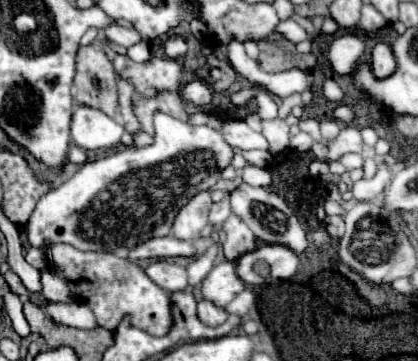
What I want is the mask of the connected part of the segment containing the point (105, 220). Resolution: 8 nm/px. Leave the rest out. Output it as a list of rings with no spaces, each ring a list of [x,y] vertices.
[[[162,112],[154,114],[154,128],[156,136],[152,146],[146,148],[126,146],[100,160],[86,162],[68,182],[44,194],[28,220],[26,226],[28,242],[36,248],[66,242],[86,252],[102,252],[108,250],[110,246],[134,248],[136,244],[142,244],[144,240],[150,240],[154,236],[168,236],[176,212],[196,192],[210,190],[220,180],[220,172],[232,160],[232,148],[226,144],[220,132],[208,126],[190,126]]]

